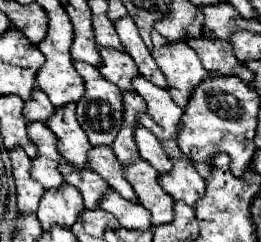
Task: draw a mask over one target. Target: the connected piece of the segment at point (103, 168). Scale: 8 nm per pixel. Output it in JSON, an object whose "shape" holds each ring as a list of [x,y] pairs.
{"shape":[[[96,145],[92,147],[92,151],[88,153],[88,163],[92,163],[92,171],[96,171],[114,191],[118,191],[124,199],[130,201],[138,201],[134,195],[132,185],[126,181],[124,173],[122,173],[122,165],[116,159],[116,155],[112,153],[110,147],[104,145]]]}

